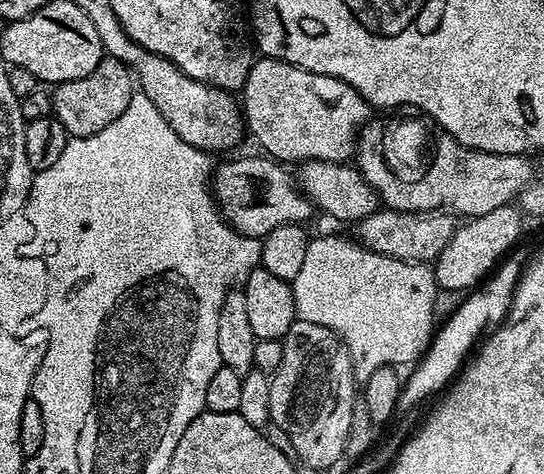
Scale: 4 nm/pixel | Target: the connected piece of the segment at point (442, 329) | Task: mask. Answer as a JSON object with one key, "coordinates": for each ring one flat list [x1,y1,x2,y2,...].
{"coordinates":[[514,251,510,253,493,271,492,274,471,293,455,310,455,312,438,327,434,333,430,345,424,351,422,358,414,365,415,369,411,376,404,381,397,404,397,410,402,412,411,411,425,398,440,393,460,373,466,358,470,355,469,350,476,345,475,340,486,331,485,326,498,325,511,309,511,302,515,295,515,288,519,278,525,269,527,256]]}

